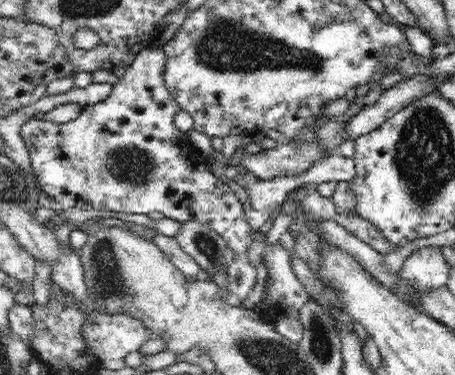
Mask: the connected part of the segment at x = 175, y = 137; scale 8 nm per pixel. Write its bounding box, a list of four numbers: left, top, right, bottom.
[20,47,257,300]

